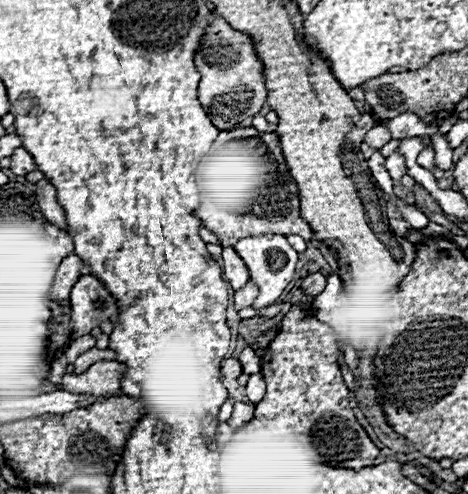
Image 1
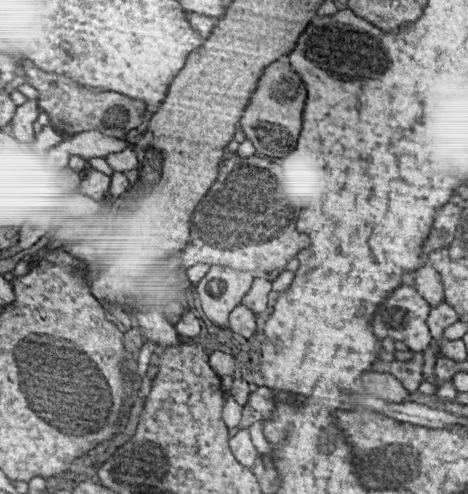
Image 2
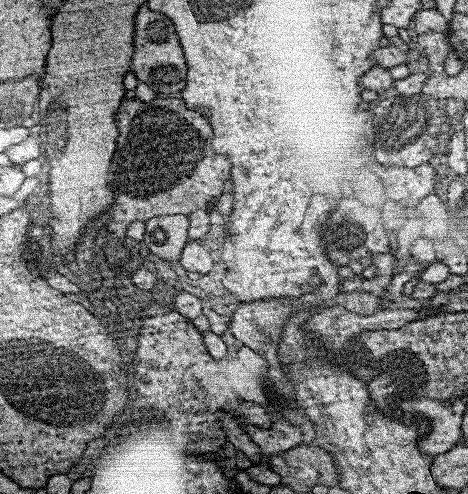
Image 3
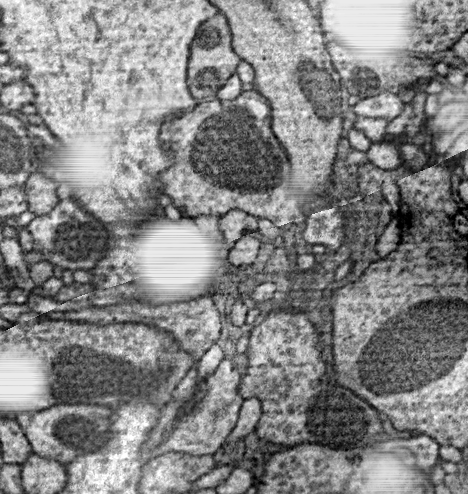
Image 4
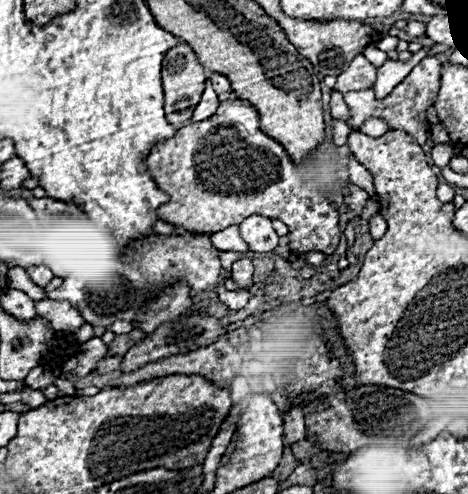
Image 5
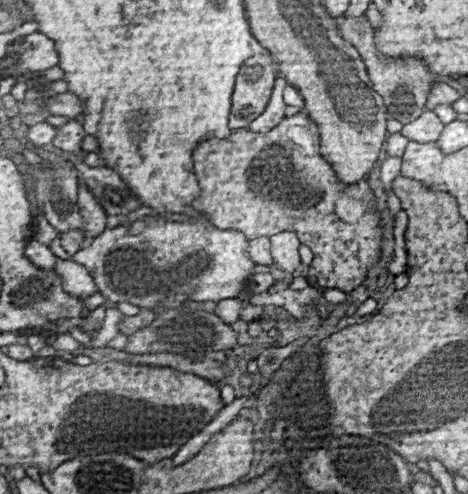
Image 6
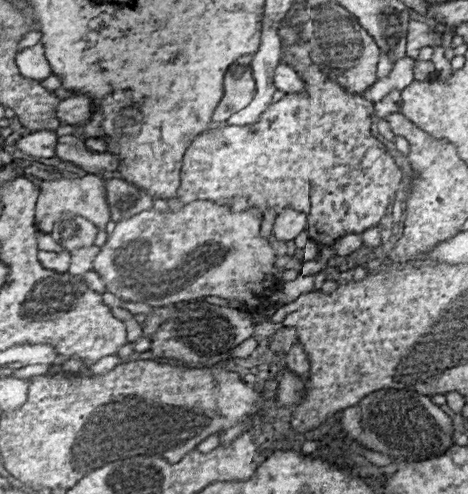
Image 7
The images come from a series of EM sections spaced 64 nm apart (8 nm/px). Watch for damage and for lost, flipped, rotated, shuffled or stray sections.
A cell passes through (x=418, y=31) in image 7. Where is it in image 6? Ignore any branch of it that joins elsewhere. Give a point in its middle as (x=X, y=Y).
(x=442, y=94)

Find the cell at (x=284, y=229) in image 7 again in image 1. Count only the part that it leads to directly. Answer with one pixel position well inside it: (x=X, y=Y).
(x=271, y=262)

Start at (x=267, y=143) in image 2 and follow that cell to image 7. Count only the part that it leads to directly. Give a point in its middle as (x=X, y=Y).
(x=240, y=84)

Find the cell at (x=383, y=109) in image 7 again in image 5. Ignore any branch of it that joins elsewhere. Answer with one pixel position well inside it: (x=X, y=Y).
(x=341, y=131)

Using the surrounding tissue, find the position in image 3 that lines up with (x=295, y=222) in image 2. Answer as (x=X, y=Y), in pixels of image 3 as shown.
(x=212, y=148)

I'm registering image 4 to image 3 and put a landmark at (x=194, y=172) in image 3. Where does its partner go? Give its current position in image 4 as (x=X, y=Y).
(x=199, y=180)

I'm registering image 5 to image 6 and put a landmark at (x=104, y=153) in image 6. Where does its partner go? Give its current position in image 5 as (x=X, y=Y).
(x=56, y=185)

